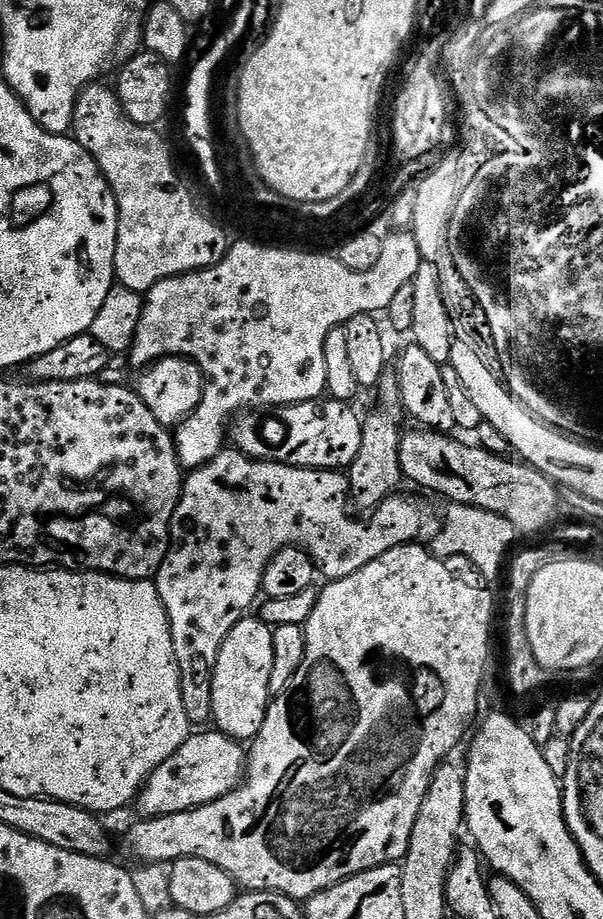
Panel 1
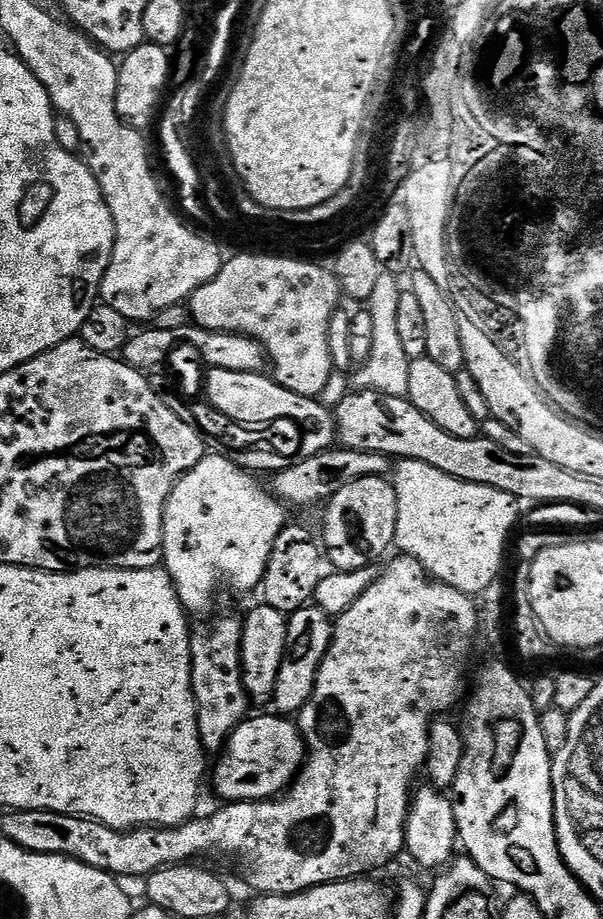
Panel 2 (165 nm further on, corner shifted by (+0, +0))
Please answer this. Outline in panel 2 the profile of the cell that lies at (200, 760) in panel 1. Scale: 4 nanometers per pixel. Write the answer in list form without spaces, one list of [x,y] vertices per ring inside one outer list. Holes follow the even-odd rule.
[[[279,714],[271,715],[253,715],[244,720],[224,745],[219,757],[221,760],[216,764],[216,773],[210,776],[210,784],[212,780],[221,801],[271,800],[287,792],[303,768],[306,749],[299,727],[291,719]]]

